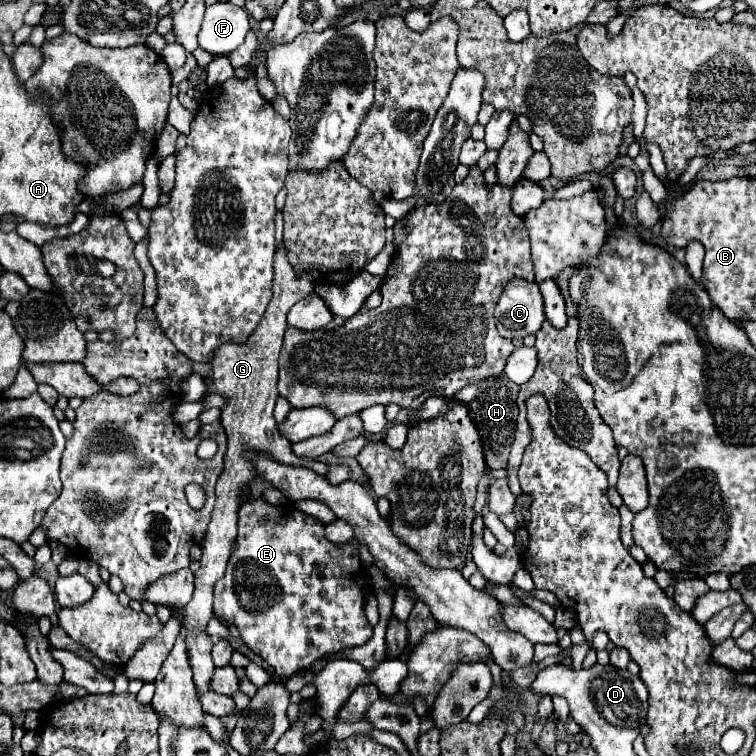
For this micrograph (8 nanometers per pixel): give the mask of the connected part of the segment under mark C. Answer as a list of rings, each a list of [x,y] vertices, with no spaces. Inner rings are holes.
[[[523,279],[509,281],[495,305],[495,321],[499,335],[505,339],[523,339],[537,333],[545,321],[537,283]]]

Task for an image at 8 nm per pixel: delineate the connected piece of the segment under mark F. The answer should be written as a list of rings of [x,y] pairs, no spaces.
[[[215,3],[205,9],[199,29],[199,47],[211,55],[229,55],[249,31],[249,15],[233,3]]]

